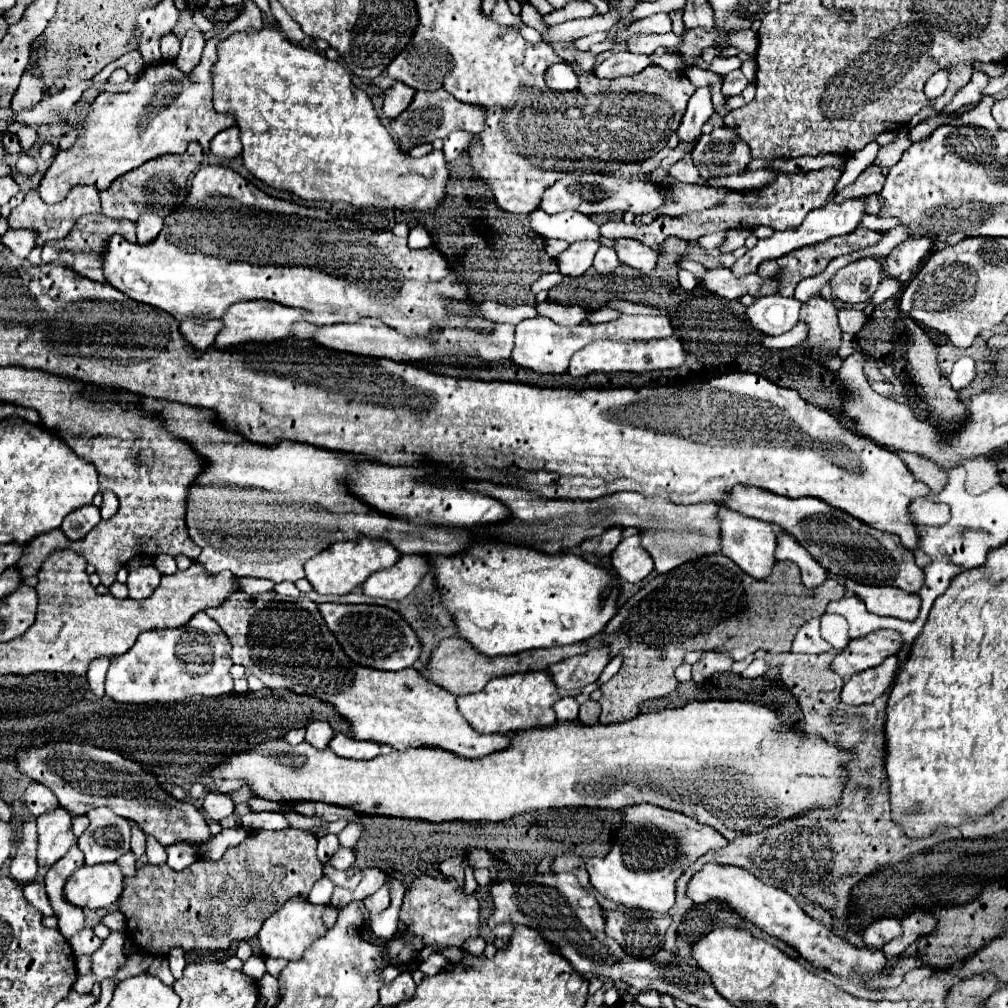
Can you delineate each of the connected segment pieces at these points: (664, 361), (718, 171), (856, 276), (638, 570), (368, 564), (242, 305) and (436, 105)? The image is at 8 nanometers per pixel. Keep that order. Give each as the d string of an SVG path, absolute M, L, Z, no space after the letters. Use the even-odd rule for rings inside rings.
M677 336L663 338L663 340L631 340L631 342L617 342L617 340L595 340L573 354L569 364L571 376L585 376L589 372L653 372L653 370L667 370L677 368L685 360L685 352L681 340Z
M713 128L711 134L703 134L699 138L699 142L695 144L691 158L701 174L701 178L715 178L715 176L729 176L729 174L743 174L747 172L747 164L753 160L751 150L747 148L747 144L743 140L739 140L739 134L735 132L735 128Z
M861 258L835 272L831 280L831 290L845 304L859 304L871 300L879 282L881 264L873 258Z
M639 536L621 540L621 544L611 554L611 564L617 576L627 582L641 582L653 570L653 560L641 548Z
M361 538L357 542L337 542L305 562L305 578L319 594L343 596L349 594L353 588L361 586L373 572L381 568L391 568L399 560L399 556L401 554L397 552L397 548L393 544L387 544L385 540Z
M251 300L251 302L237 302L233 304L225 316L223 316L223 330L215 338L215 346L219 348L231 348L243 342L273 342L273 340L283 340L289 336L293 324L297 324L305 312L297 308L289 308L277 302L267 302L267 300Z
M435 90L435 92L417 92L413 102L409 104L409 108L399 114L391 126L393 132L401 144L403 150L409 150L411 146L423 144L423 142L433 142L437 138L445 138L451 130L469 130L473 134L479 134L483 130L483 120L485 120L483 108L475 108L475 104L463 104L457 102L449 92L443 90Z

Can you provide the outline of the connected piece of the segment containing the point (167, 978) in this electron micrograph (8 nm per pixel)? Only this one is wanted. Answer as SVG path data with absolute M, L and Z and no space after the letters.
M157 956L157 958L153 960L153 964L151 964L151 968L149 968L149 974L159 976L159 980L163 980L163 982L169 984L169 986L175 982L175 978L173 978L173 974L171 974L171 970L169 970L169 964L167 964L167 958L165 958L165 956Z

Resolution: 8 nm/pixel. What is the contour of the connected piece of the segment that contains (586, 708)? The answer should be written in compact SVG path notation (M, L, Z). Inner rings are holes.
M587 700L585 704L581 704L579 708L579 722L593 726L599 722L599 714L601 714L601 706L595 700Z

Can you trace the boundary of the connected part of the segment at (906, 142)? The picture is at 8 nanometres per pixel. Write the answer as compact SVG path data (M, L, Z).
M905 128L895 130L895 140L889 142L889 144L885 144L885 146L879 150L879 154L877 154L877 158L875 158L875 164L879 164L881 168L883 168L883 166L889 166L889 168L891 168L891 166L901 158L901 154L903 154L909 146L911 146L909 132L907 132Z

